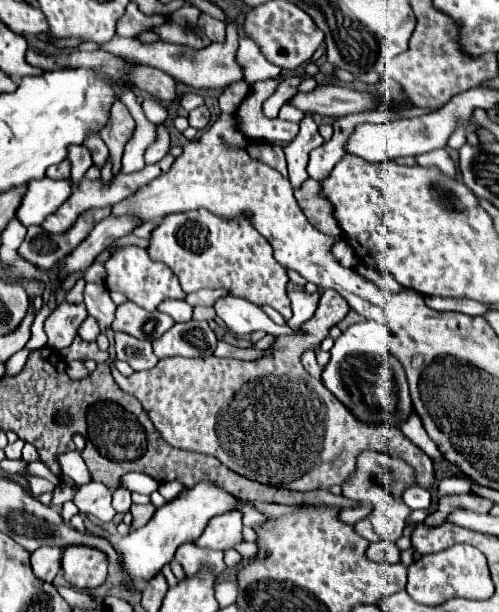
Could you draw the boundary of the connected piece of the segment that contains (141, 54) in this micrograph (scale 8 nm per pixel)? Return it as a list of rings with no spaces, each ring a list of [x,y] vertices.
[[[231,19],[227,29],[227,40],[223,44],[209,44],[201,50],[195,50],[191,46],[179,46],[179,44],[165,44],[165,42],[155,42],[155,44],[143,44],[135,38],[121,38],[115,36],[113,40],[101,44],[103,52],[115,54],[115,56],[127,56],[131,60],[143,62],[147,66],[159,68],[165,74],[169,74],[171,78],[175,78],[177,82],[193,88],[193,90],[203,90],[203,88],[221,88],[227,86],[231,82],[237,82],[243,78],[243,70],[241,66],[235,62],[235,52],[238,49],[238,32],[235,20]]]

